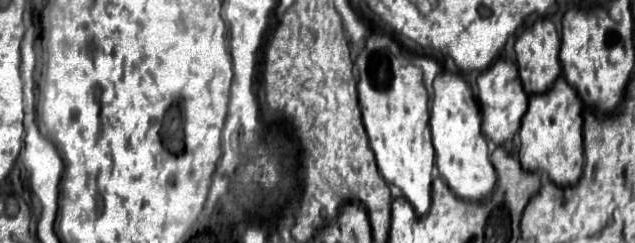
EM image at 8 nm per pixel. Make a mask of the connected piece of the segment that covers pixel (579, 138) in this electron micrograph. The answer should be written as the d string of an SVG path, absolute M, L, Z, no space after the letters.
M559 78L551 90L545 94L535 94L529 98L529 110L521 124L521 150L519 162L523 170L547 172L549 180L561 188L575 186L583 174L583 102L573 92L573 88Z

